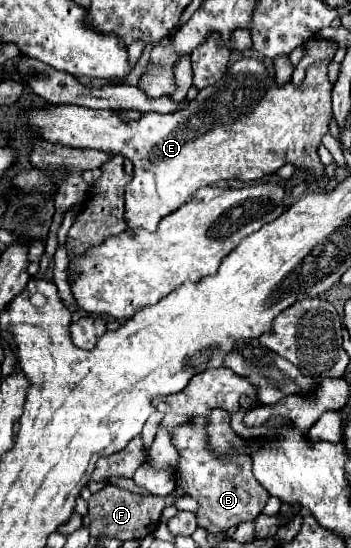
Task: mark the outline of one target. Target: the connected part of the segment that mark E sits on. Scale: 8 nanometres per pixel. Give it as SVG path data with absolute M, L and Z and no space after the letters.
M243 57L227 69L223 79L201 89L187 107L169 115L143 113L139 121L131 123L121 121L115 111L95 111L79 105L45 105L39 109L27 109L19 115L19 119L39 137L51 143L61 143L77 149L107 149L131 159L135 165L135 177L125 189L127 229L143 227L147 231L155 231L159 221L177 211L183 203L191 201L197 189L223 179L241 177L243 183L255 181L263 175L275 173L285 163L293 163L301 173L309 173L315 179L321 179L325 175L325 165L319 161L317 149L323 135L329 131L333 89L327 77L327 65L327 59L313 63L307 69L301 85L293 85L291 81L277 85L275 71L269 65L255 57Z

